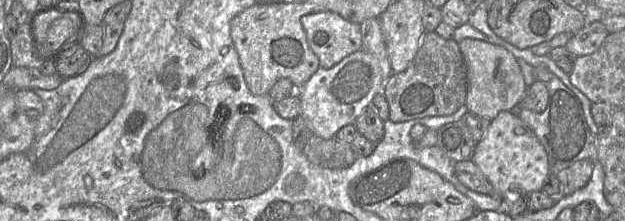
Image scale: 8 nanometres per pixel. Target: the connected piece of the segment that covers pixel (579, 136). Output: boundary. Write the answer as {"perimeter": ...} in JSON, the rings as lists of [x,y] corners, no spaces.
{"perimeter":[[[533,68],[536,81],[545,83],[549,91],[549,103],[541,113],[523,108],[519,118],[533,131],[544,147],[548,157],[549,174],[557,176],[561,170],[580,160],[597,161],[596,137],[587,125],[579,98],[547,68]]]}

